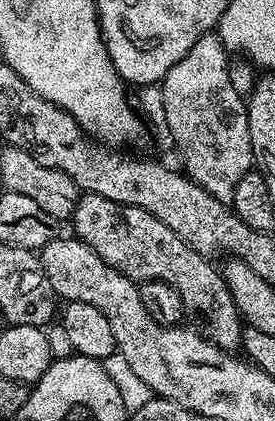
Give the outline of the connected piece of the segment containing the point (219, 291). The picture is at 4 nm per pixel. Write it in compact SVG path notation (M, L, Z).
M81 193L70 225L75 237L102 256L110 268L122 272L133 282L170 284L170 288L182 296L187 321L205 340L213 342L219 350L236 352L241 349L245 323L234 304L234 296L230 296L223 273L217 267L215 270L209 259L194 252L174 228L166 228L158 216L150 216L150 212L137 206L119 206L114 200L106 200L106 196Z

